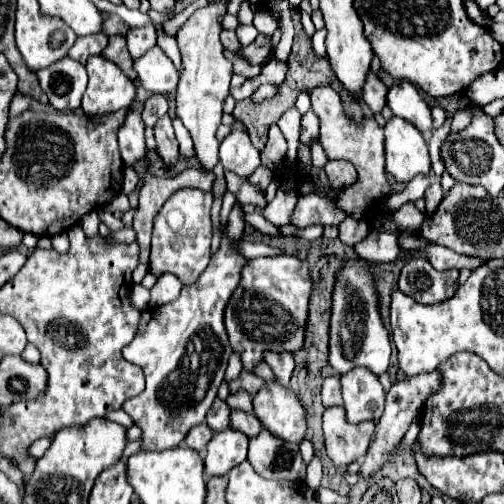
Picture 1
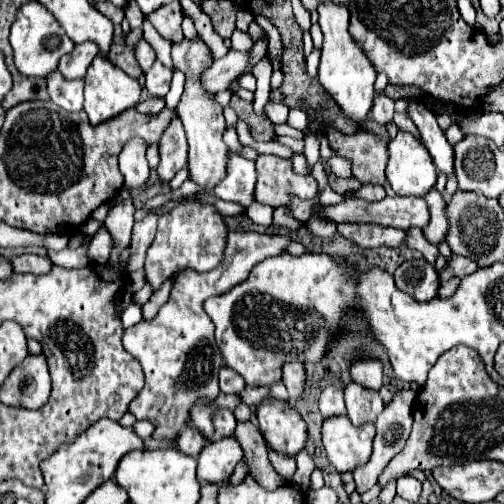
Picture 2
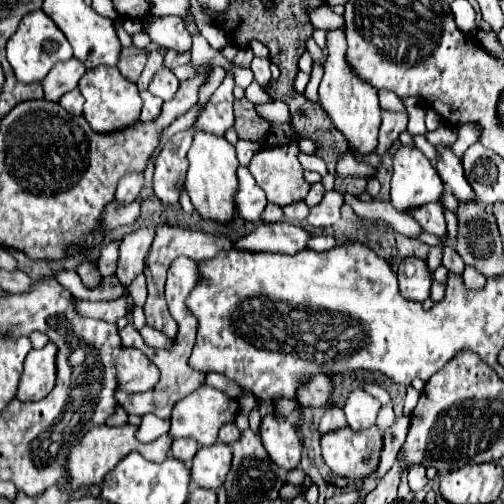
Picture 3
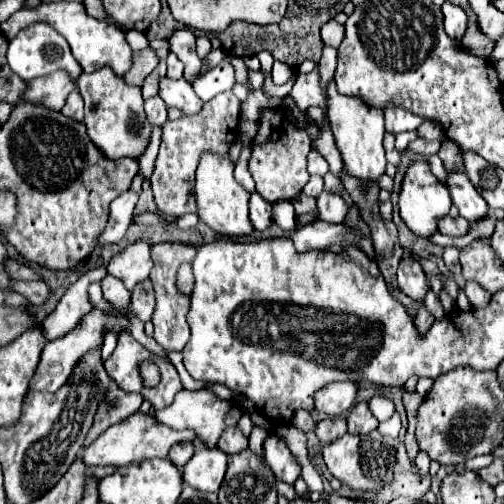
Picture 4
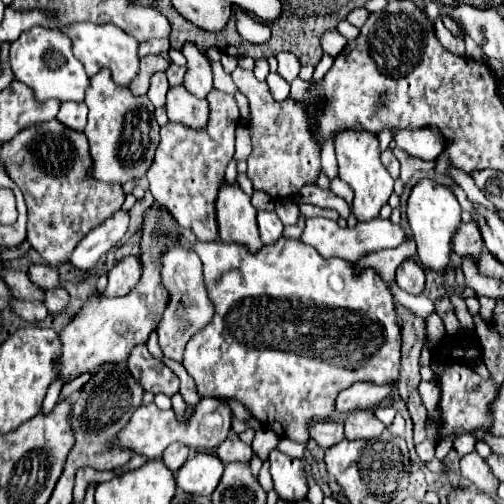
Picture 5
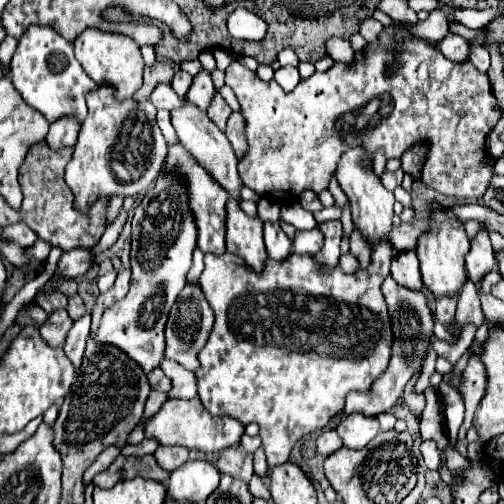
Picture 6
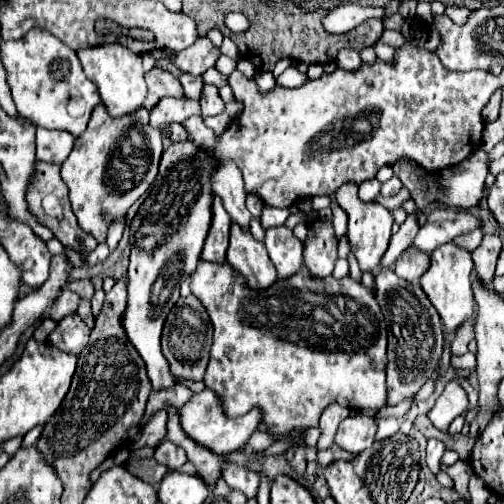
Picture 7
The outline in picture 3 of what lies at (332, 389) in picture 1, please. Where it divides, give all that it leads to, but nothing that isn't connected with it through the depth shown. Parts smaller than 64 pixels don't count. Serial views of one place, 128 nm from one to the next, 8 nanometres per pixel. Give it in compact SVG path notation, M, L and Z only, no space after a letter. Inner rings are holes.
M332 402L328 404L324 416L322 416L322 422L320 422L320 432L326 434L330 430L336 430L336 428L344 428L346 426L346 420L344 420L344 410L338 402Z

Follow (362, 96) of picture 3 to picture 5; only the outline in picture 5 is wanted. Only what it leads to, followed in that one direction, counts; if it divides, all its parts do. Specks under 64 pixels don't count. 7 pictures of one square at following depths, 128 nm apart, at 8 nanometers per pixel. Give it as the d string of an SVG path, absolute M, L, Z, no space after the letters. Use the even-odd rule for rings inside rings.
M344 130L334 138L334 142L336 142L336 156L338 156L338 174L354 190L352 210L358 220L368 222L376 218L382 204L388 202L392 194L392 184L394 184L392 176L388 176L388 170L380 162L378 136L364 130Z

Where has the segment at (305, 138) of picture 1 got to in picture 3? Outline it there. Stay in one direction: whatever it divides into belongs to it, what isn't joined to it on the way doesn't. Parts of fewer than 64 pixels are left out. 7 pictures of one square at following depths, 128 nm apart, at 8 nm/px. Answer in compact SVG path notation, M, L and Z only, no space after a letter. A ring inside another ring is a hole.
M272 102L272 104L260 104L256 106L256 112L268 120L270 124L292 124L292 116L290 116L290 108L284 106L282 102Z

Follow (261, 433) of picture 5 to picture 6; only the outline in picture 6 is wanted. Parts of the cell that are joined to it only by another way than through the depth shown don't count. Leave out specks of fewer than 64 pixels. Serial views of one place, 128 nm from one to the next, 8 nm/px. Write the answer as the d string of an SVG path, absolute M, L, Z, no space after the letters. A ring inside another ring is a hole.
M258 448L256 454L254 454L254 472L264 480L266 474L268 474L268 464L266 464L266 456L264 456L264 450Z

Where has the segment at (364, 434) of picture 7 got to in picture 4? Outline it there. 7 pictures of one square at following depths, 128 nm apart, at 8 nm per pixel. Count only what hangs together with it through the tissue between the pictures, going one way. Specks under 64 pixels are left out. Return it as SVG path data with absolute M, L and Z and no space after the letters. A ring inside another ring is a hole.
M358 402L346 416L350 434L368 434L378 428L378 420L368 408L368 402Z

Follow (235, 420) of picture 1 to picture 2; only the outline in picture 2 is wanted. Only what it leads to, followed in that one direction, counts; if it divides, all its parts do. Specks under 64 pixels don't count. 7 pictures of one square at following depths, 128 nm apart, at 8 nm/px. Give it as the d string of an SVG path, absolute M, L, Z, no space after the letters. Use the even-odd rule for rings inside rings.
M252 420L250 422L238 422L238 426L234 430L234 438L244 448L244 458L248 460L250 474L256 476L256 480L264 488L274 490L280 484L284 484L284 480L274 472L272 464L268 462L266 442L264 442L264 436L258 430L258 424L256 422L252 422Z

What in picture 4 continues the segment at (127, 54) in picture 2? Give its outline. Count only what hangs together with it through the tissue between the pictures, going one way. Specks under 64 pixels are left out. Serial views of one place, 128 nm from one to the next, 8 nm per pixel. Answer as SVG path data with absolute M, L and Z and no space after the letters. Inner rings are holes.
M144 48L140 52L134 52L132 54L132 68L124 74L126 84L142 86L144 78L156 68L156 64L158 64L158 56L152 48Z

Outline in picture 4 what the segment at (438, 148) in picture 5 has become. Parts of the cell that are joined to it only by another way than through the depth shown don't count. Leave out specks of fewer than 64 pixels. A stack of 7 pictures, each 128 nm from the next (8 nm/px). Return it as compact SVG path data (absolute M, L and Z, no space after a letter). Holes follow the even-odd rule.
M426 120L426 122L418 128L418 134L420 134L422 138L426 138L426 140L438 140L438 138L442 136L442 128L440 128L440 124L436 124L436 122L432 122L432 120Z

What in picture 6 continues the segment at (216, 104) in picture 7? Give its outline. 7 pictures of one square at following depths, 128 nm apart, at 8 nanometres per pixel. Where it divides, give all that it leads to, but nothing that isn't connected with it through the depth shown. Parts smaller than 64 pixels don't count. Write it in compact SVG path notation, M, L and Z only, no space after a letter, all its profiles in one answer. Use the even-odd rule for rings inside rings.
M202 70L194 76L192 80L192 88L188 90L188 100L194 102L198 108L204 108L208 110L210 102L212 102L212 96L214 96L216 88L212 84L212 78L210 78L210 72L208 70Z

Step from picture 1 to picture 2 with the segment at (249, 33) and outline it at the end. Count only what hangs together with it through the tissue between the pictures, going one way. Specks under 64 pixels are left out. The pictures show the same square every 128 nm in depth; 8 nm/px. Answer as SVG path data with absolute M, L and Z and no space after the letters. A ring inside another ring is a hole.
M234 30L234 34L232 34L232 48L234 50L240 50L240 52L246 52L246 50L250 50L252 48L252 38L250 38L250 34L248 32L240 32L240 30Z

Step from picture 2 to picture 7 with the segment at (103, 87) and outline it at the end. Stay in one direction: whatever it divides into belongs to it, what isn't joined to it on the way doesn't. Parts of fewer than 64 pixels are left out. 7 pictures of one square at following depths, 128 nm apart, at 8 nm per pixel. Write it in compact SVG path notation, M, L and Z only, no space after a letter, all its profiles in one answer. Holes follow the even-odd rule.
M100 102L90 116L88 128L76 138L70 156L62 164L62 180L70 188L70 204L80 228L96 236L98 242L104 242L108 226L114 220L122 218L128 208L152 186L158 174L162 152L162 134L150 126L150 112L146 108L140 108L128 116L112 118ZM124 132L132 132L130 142L136 142L136 146L138 142L142 142L140 152L130 152L130 146L122 144L128 142L122 140ZM102 212L108 214L104 216Z

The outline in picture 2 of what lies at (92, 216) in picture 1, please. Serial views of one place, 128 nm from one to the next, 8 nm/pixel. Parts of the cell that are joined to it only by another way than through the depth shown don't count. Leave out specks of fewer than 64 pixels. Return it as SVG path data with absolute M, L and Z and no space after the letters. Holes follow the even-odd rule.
M86 236L84 244L76 250L72 248L64 248L60 252L48 252L48 258L58 264L58 266L66 266L66 268L80 268L80 266L86 266L88 264L88 256L86 256L86 248L90 244L90 236Z

